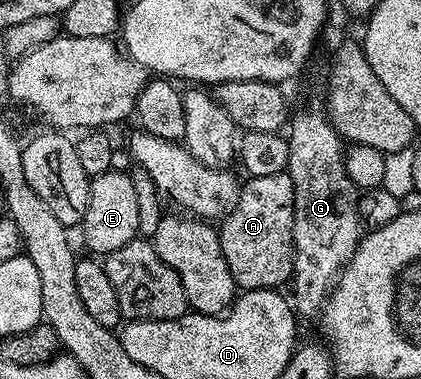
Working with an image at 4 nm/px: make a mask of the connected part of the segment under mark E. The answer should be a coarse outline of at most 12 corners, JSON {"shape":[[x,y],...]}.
{"shape":[[125,169],[89,180],[79,225],[104,257],[138,238],[141,195]]}

